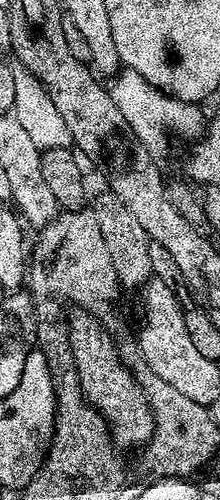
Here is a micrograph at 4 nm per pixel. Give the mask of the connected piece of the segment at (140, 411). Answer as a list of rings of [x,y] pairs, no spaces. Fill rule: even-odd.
[[[74,308],[72,312],[67,317],[69,346],[73,352],[73,365],[81,379],[82,397],[105,418],[114,446],[144,446],[153,434],[153,413],[133,370],[121,357],[118,342],[113,342],[112,335],[101,326],[104,324],[86,309]]]

